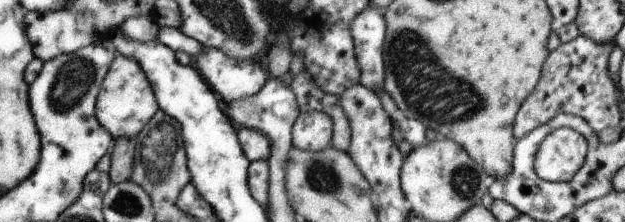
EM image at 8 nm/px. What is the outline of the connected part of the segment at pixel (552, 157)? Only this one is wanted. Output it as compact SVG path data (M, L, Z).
M569 127L551 131L539 145L533 161L537 177L549 183L565 183L583 167L587 157L587 139Z

